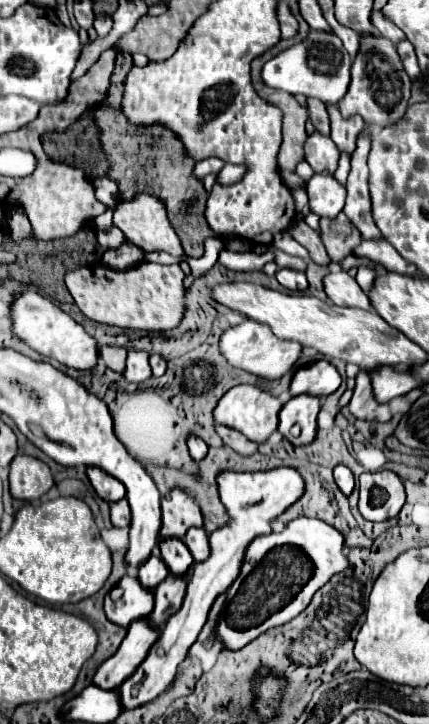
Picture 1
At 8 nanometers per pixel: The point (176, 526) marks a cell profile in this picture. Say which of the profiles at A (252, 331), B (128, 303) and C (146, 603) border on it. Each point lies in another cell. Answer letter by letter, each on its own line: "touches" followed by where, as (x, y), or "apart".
A: apart
B: apart
C: apart

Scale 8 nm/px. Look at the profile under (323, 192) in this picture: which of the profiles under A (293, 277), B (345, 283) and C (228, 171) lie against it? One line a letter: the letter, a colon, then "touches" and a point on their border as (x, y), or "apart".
A: apart
B: apart
C: apart

